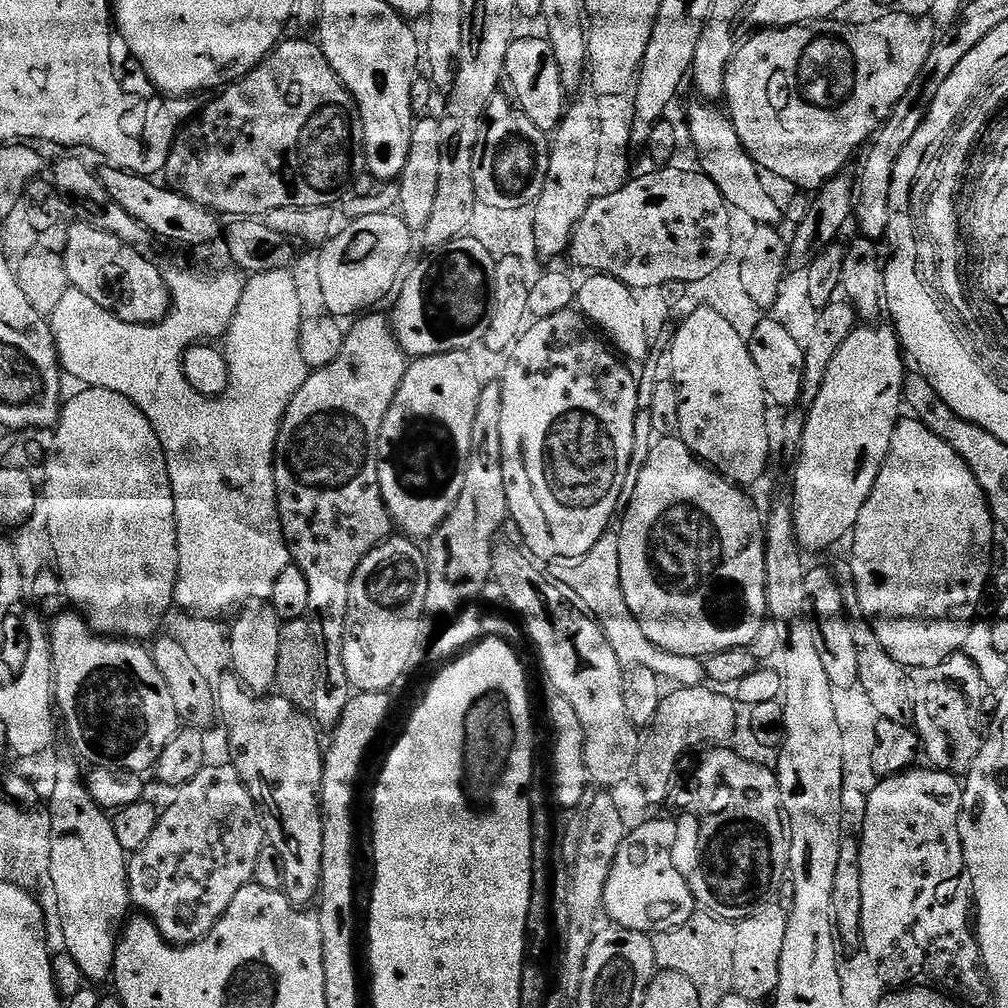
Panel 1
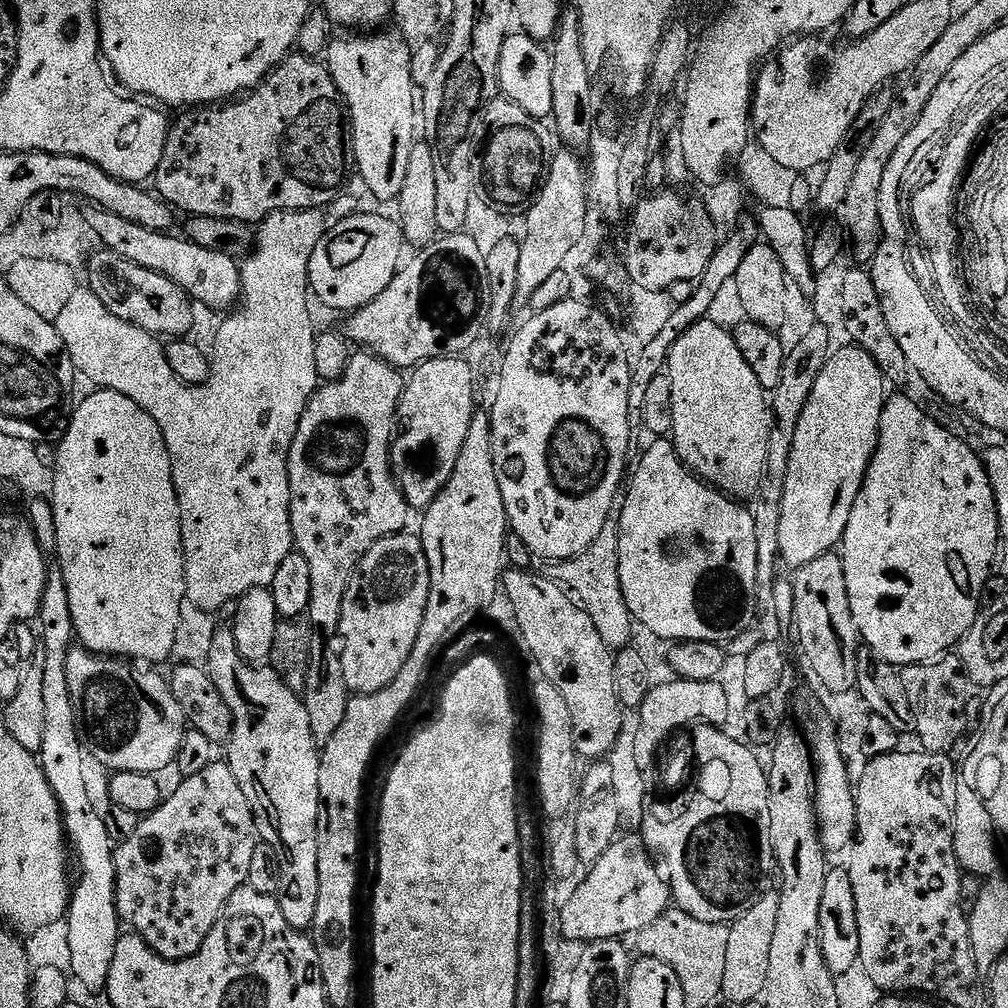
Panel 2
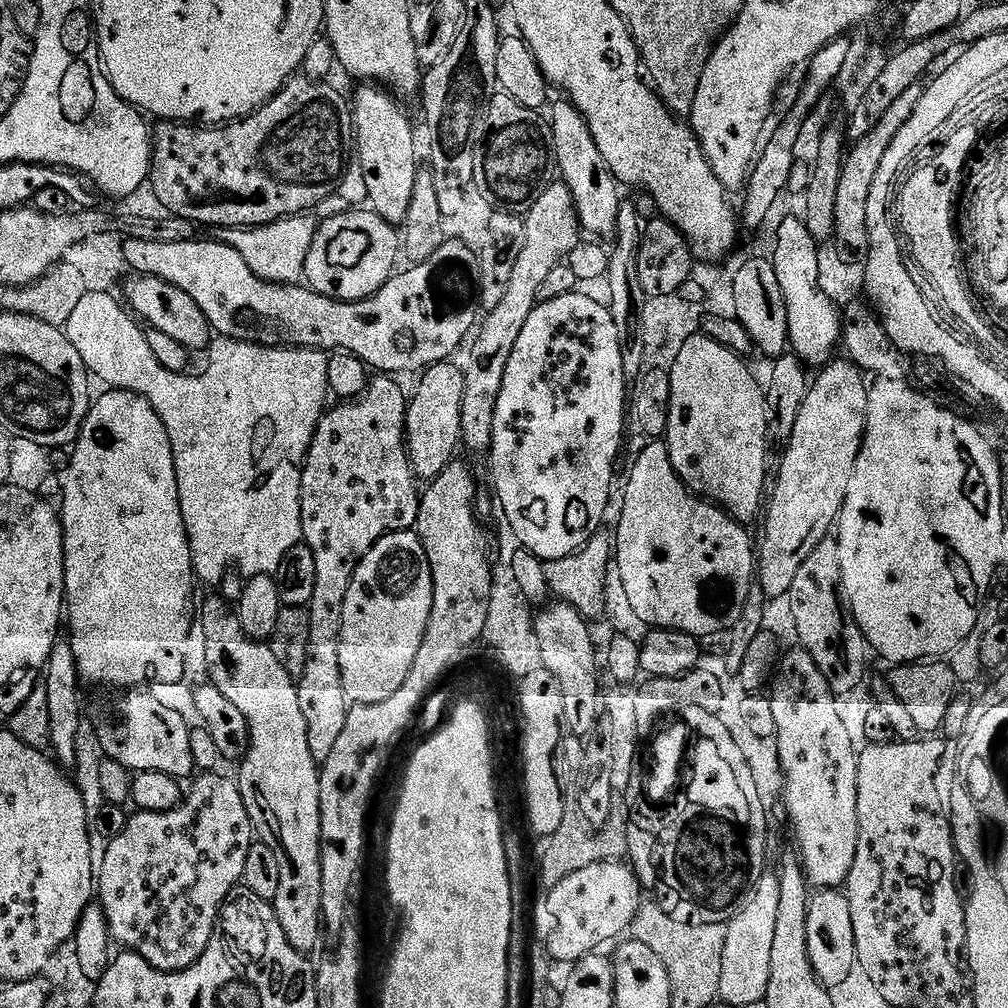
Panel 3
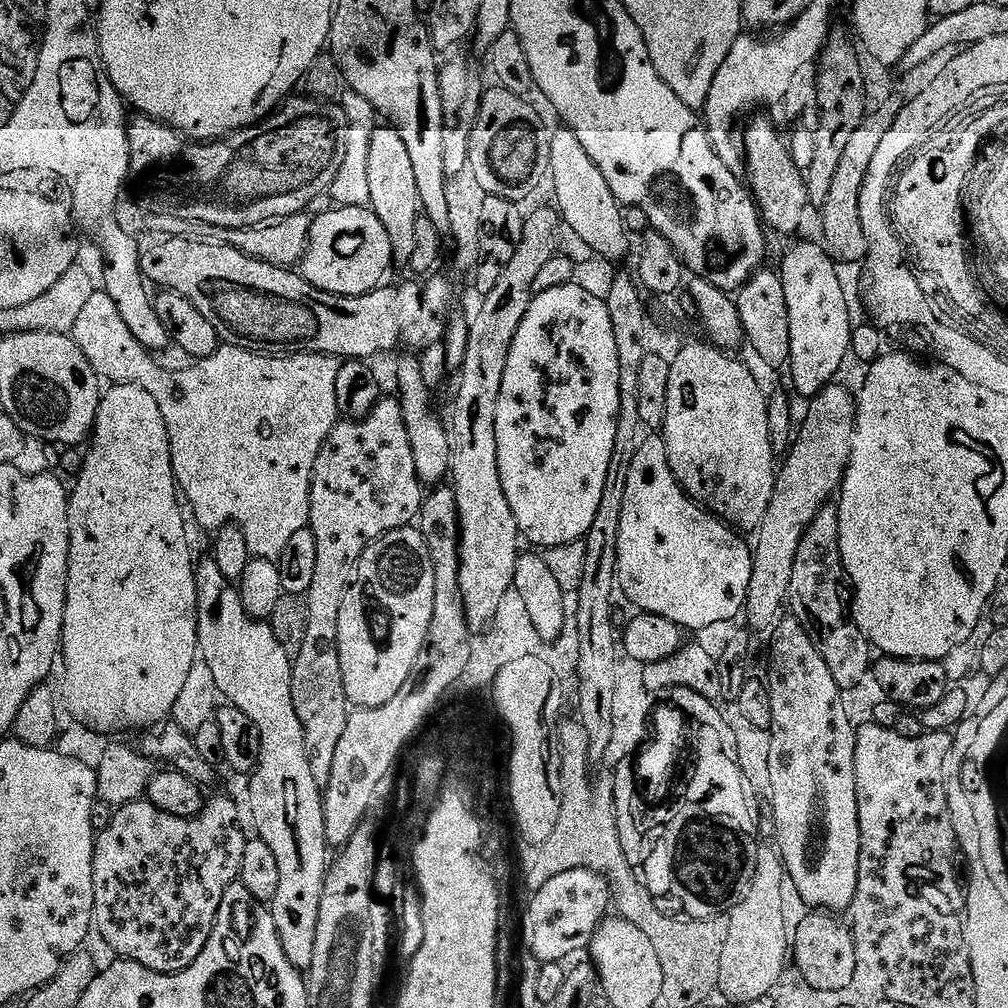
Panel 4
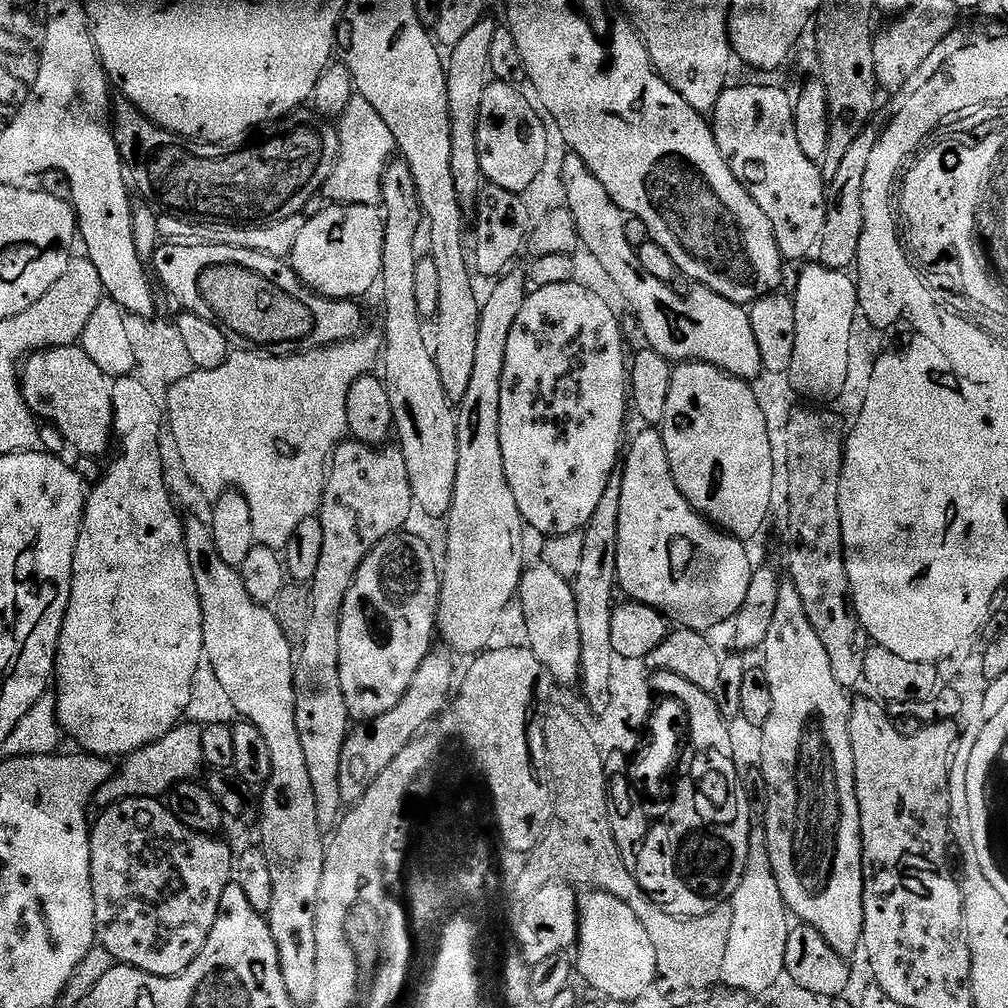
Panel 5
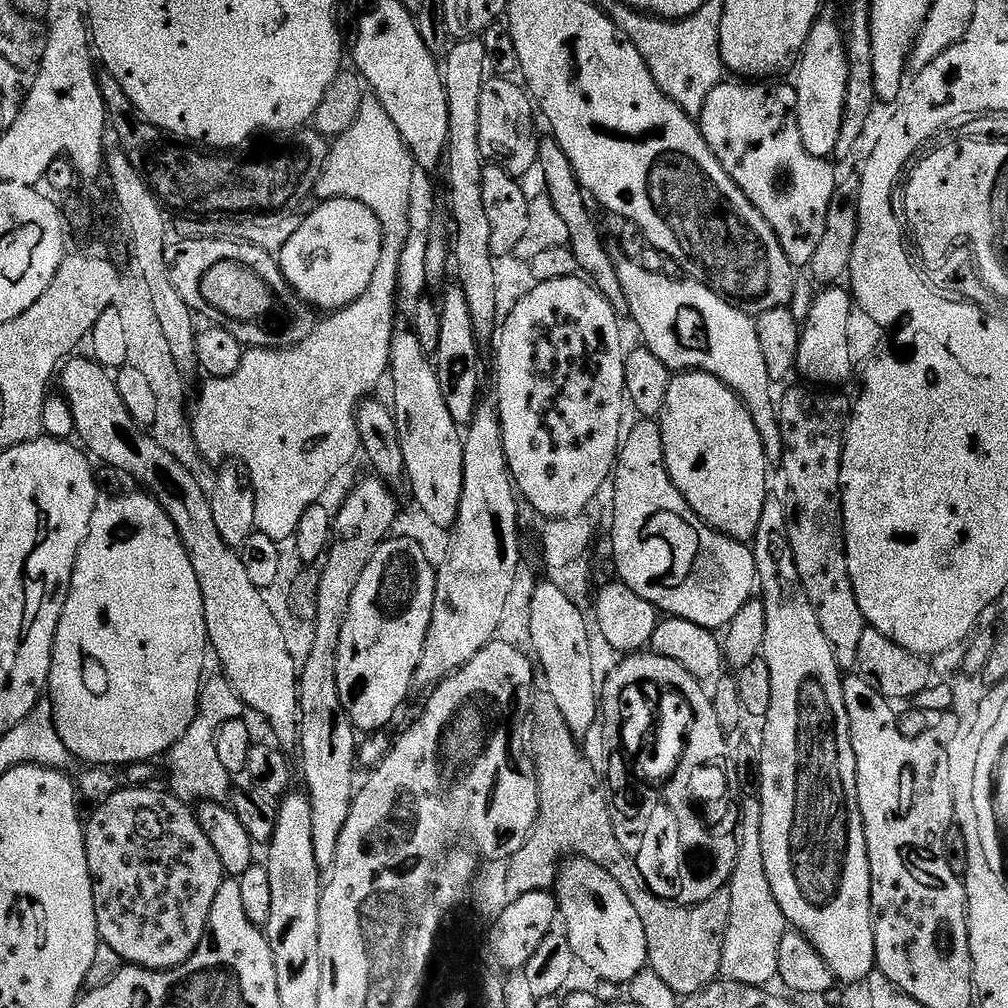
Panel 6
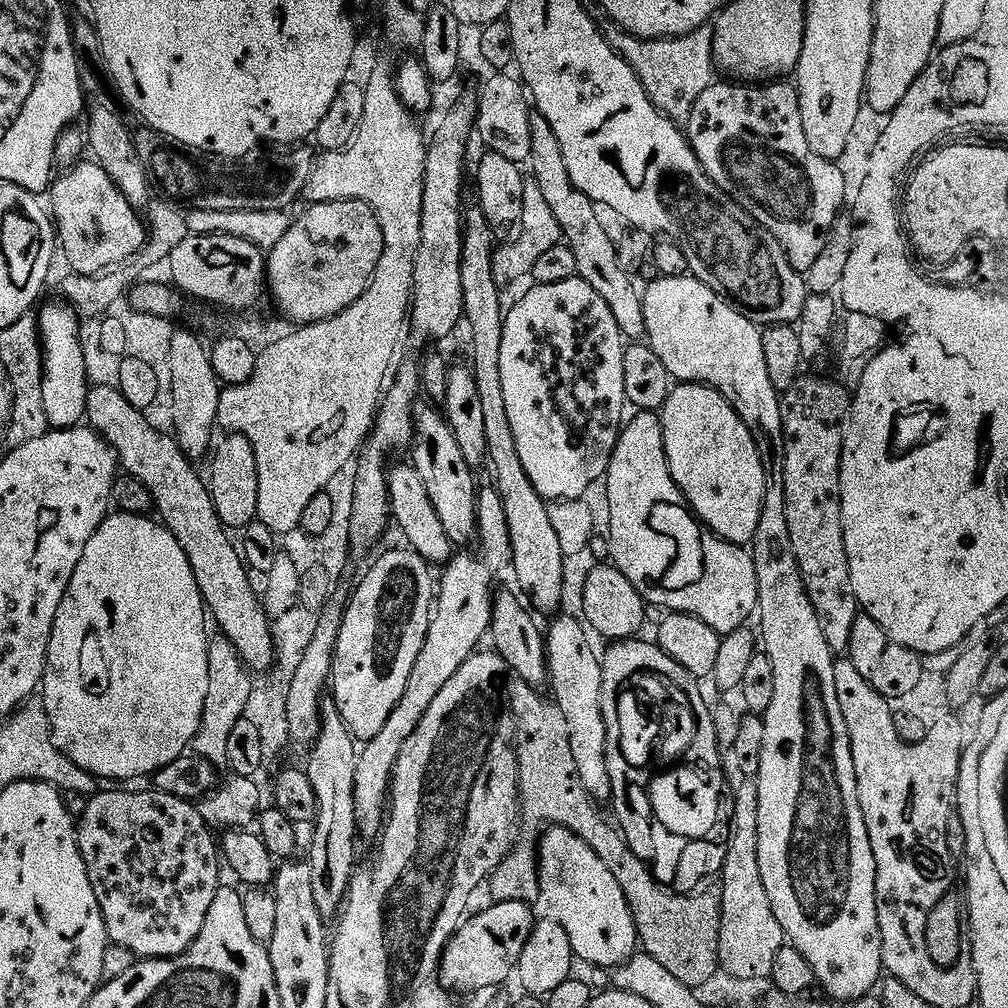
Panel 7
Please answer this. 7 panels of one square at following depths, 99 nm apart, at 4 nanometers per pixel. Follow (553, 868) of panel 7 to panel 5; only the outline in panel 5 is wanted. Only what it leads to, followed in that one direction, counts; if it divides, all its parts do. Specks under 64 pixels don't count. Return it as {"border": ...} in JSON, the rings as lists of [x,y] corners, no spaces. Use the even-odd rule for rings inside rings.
{"border":[[[588,890],[579,897],[580,928],[576,933],[574,945],[574,968],[580,976],[596,992],[604,995],[605,1001],[626,1000],[636,1002],[636,999],[656,982],[656,959],[654,958],[654,946],[650,946],[650,934],[646,934],[646,926],[638,922],[638,914],[626,906],[620,898],[614,898],[609,892],[597,892]]]}

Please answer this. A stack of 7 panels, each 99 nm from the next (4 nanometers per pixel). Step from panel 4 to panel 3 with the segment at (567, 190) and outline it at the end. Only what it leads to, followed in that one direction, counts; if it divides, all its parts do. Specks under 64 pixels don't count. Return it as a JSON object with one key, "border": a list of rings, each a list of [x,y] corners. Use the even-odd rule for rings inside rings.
{"border":[[[560,98],[560,101],[553,103],[551,107],[552,158],[558,172],[560,168],[559,179],[568,187],[574,198],[580,227],[585,233],[593,232],[596,236],[611,237],[618,222],[619,206],[622,201],[621,185],[606,166],[602,150],[598,150],[598,142],[594,142],[594,134],[590,134],[586,118],[572,105],[572,101]]]}

